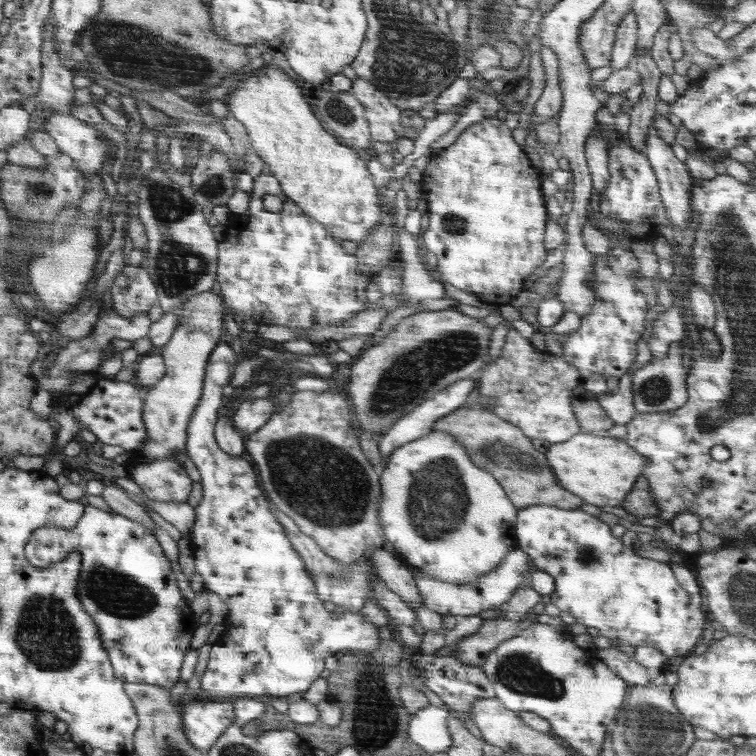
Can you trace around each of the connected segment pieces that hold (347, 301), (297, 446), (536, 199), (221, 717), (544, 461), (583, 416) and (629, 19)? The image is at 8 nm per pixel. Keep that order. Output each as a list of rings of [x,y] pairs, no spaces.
[[[264,173],[264,176],[256,176],[253,180],[254,183],[254,194],[250,196],[250,202],[248,209],[245,210],[243,214],[231,214],[230,222],[227,227],[227,234],[224,240],[218,246],[218,266],[217,266],[217,276],[216,281],[220,285],[220,294],[224,297],[224,301],[228,303],[229,308],[235,311],[236,315],[240,316],[244,321],[254,320],[260,325],[280,325],[290,327],[292,329],[310,329],[312,325],[318,324],[322,326],[336,326],[344,322],[344,320],[354,316],[356,313],[364,310],[364,301],[366,299],[366,290],[370,286],[370,282],[376,273],[379,273],[382,269],[388,266],[392,262],[392,249],[396,245],[396,226],[394,224],[394,215],[388,214],[381,219],[381,224],[373,229],[371,236],[362,244],[358,245],[358,250],[356,254],[350,255],[346,254],[345,250],[342,248],[336,248],[336,242],[332,240],[332,236],[328,234],[326,228],[322,226],[320,222],[313,220],[310,216],[307,216],[300,209],[295,201],[290,200],[284,193],[280,192],[280,196],[284,198],[282,201],[282,210],[278,212],[270,212],[264,208],[264,194],[272,194],[272,186],[276,184],[278,186],[278,179],[268,176],[268,173]]]
[[[334,389],[324,392],[296,391],[292,394],[290,402],[285,407],[276,410],[276,414],[272,415],[272,418],[268,419],[268,422],[263,427],[245,436],[245,456],[255,466],[262,490],[268,494],[271,502],[280,504],[280,511],[288,512],[287,515],[292,516],[291,519],[296,520],[295,523],[300,524],[300,528],[304,528],[304,532],[316,540],[316,543],[320,544],[324,552],[328,552],[328,555],[334,557],[336,561],[340,561],[342,565],[352,565],[353,561],[357,561],[368,552],[387,545],[386,535],[384,535],[384,528],[380,525],[378,512],[378,502],[384,497],[383,488],[380,488],[380,476],[374,472],[374,466],[368,462],[368,458],[360,450],[360,444],[358,444],[358,438],[356,438],[358,432],[354,430],[350,414],[352,414],[350,412],[350,402]]]
[[[488,117],[468,126],[460,133],[456,140],[454,140],[452,145],[435,152],[430,157],[430,161],[427,162],[427,166],[422,174],[420,184],[421,190],[427,200],[428,210],[426,212],[430,219],[428,230],[426,230],[424,234],[420,234],[420,242],[423,248],[426,248],[427,251],[433,252],[436,255],[438,263],[435,272],[437,276],[440,276],[440,281],[444,281],[444,283],[452,285],[454,288],[460,289],[461,291],[479,295],[482,301],[492,304],[497,304],[500,301],[507,302],[520,293],[520,290],[524,288],[524,278],[528,278],[538,266],[542,266],[542,262],[544,262],[544,258],[546,258],[547,248],[544,248],[544,228],[547,228],[546,220],[548,220],[548,214],[546,214],[544,196],[542,196],[542,192],[540,192],[540,186],[542,186],[540,170],[538,170],[538,166],[534,168],[534,166],[530,164],[530,160],[526,158],[526,154],[524,154],[524,152],[520,150],[520,146],[512,140],[510,128],[506,128],[498,118],[492,117]]]
[[[201,698],[182,703],[188,740],[196,749],[208,752],[235,720],[233,700],[206,701]]]
[[[474,378],[476,388],[470,392],[464,406],[436,420],[432,430],[452,433],[460,444],[464,444],[468,457],[478,467],[487,469],[496,476],[496,480],[517,509],[535,505],[548,505],[568,510],[579,509],[584,499],[569,492],[556,481],[556,475],[548,463],[547,455],[538,451],[518,425],[510,424],[492,411],[482,410],[478,406],[480,392],[478,380]]]
[[[581,382],[572,388],[571,397],[582,431],[597,434],[615,426],[615,420],[604,411],[598,395],[584,389]]]
[[[633,11],[628,12],[616,31],[618,38],[611,53],[610,64],[613,70],[629,68],[628,61],[634,58],[638,32],[636,20],[636,14]]]

